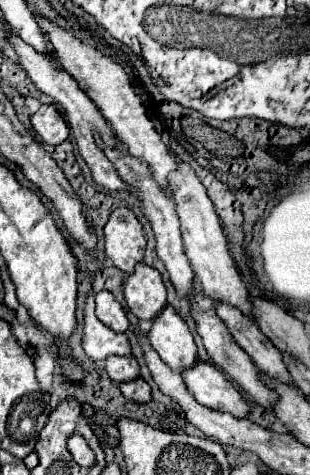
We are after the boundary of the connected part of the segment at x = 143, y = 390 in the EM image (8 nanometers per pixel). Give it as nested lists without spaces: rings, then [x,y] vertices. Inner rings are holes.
[[[143,378],[123,382],[121,392],[127,400],[133,400],[133,402],[149,402],[151,400],[151,388]]]

